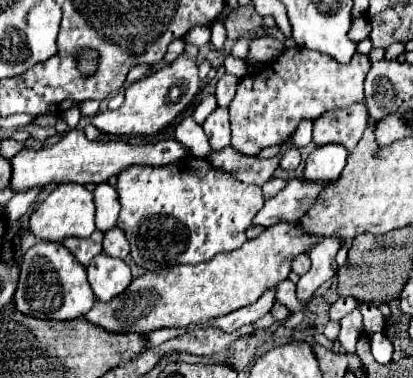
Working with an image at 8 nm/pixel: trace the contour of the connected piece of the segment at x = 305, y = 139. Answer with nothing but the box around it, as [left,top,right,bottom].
[293,121,313,147]

